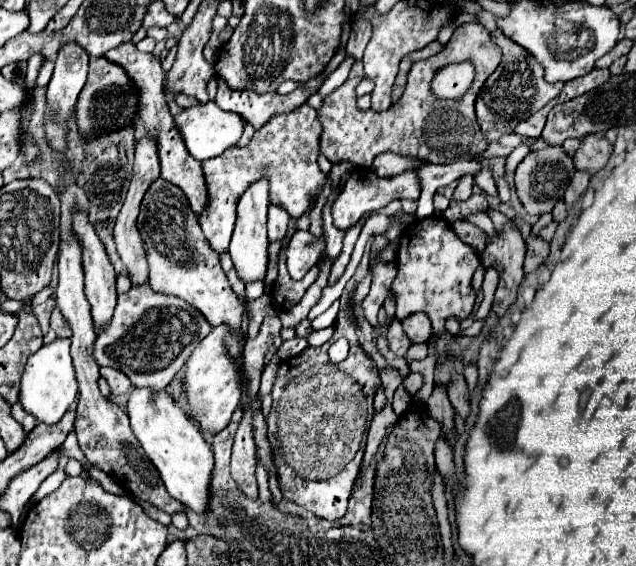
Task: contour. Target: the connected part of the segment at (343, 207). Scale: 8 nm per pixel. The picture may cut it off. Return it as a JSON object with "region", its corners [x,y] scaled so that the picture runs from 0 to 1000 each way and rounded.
{"region":[[[561,295],[552,302],[552,313],[546,316],[539,337],[533,341],[530,355],[520,366],[524,387],[527,387],[527,401],[533,405],[549,405],[555,401],[571,376],[577,373],[593,373],[599,366],[605,366],[608,359],[615,359],[618,352],[646,352],[656,355],[662,345],[662,327],[659,327],[659,313],[649,302],[637,302],[624,313],[593,313],[593,306],[586,306],[583,299],[574,295]]]}

